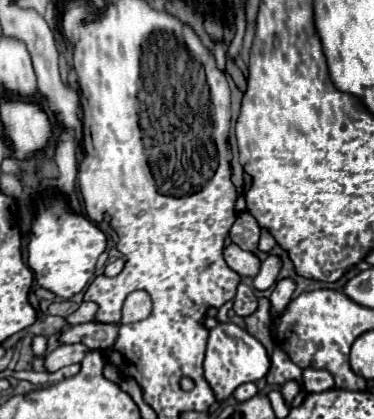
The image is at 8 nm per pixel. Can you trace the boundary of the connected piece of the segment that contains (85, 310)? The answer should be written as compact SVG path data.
M81 303L80 307L72 313L72 325L78 325L78 323L88 323L94 319L98 311L98 305L96 303Z

